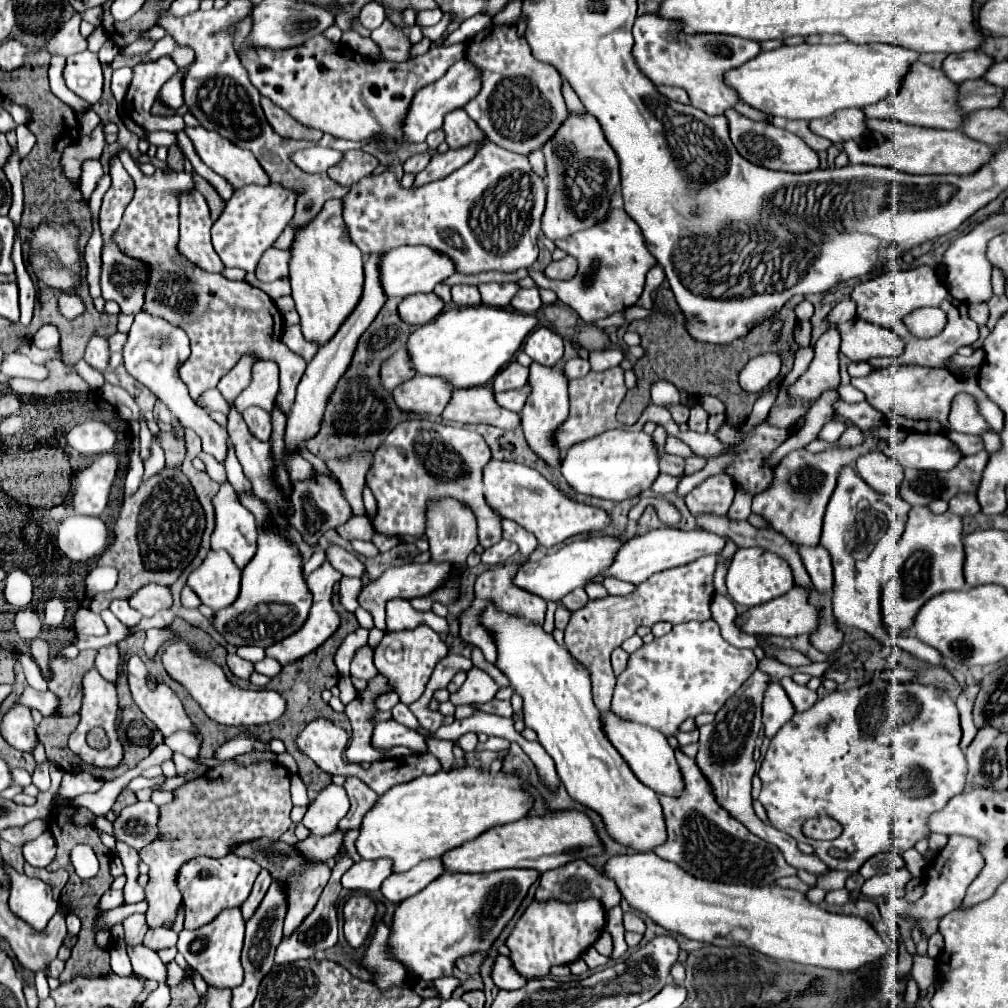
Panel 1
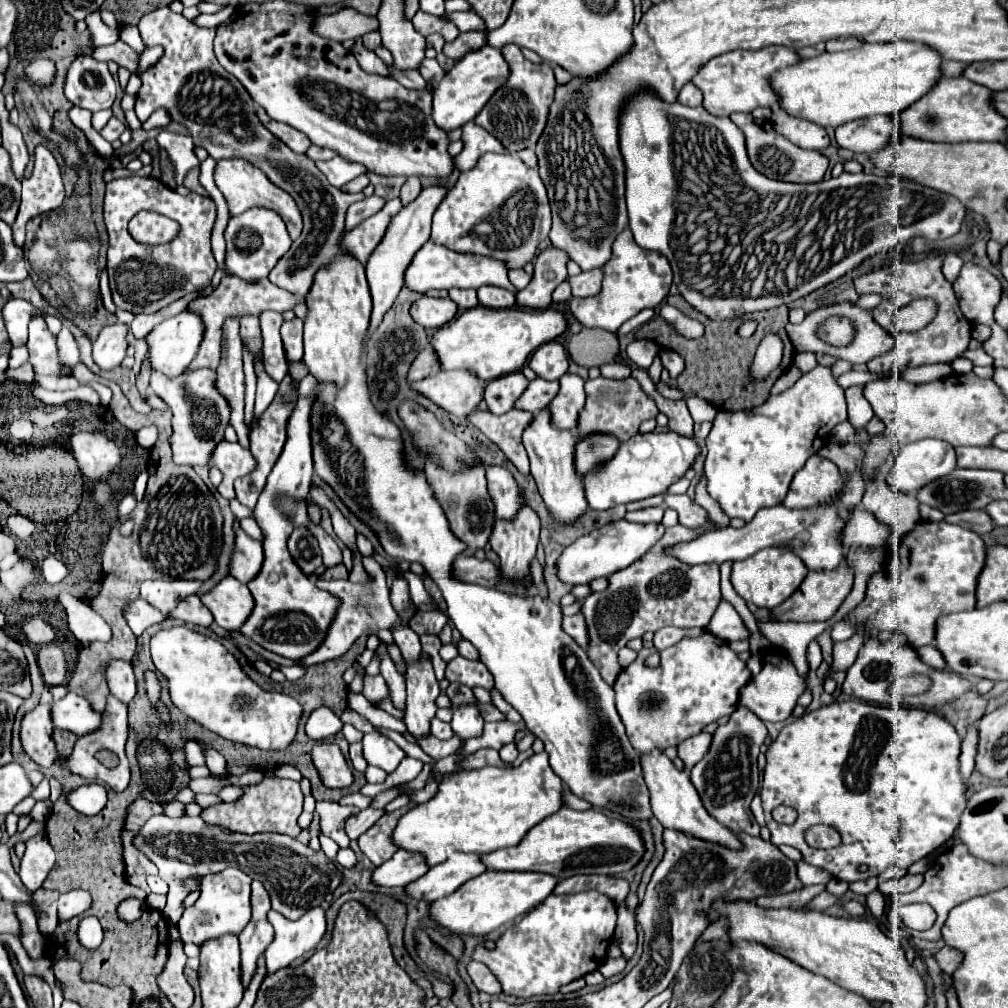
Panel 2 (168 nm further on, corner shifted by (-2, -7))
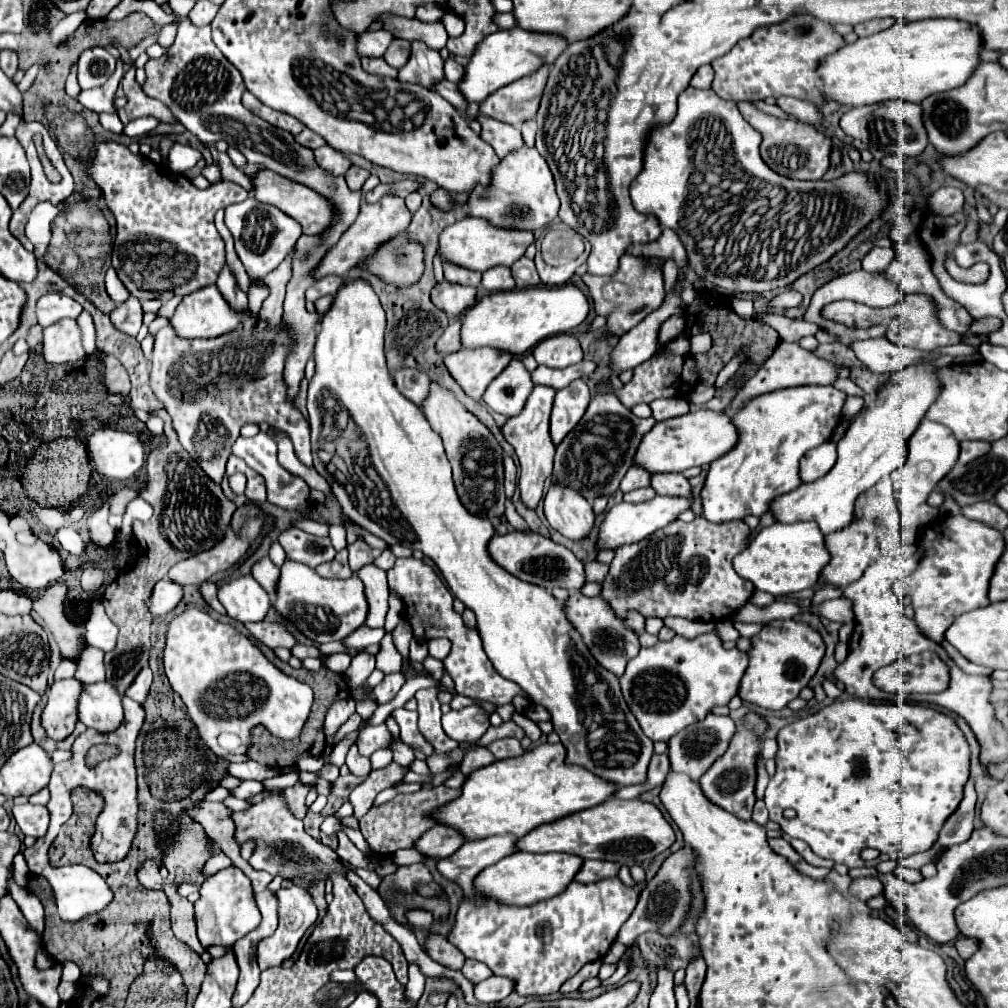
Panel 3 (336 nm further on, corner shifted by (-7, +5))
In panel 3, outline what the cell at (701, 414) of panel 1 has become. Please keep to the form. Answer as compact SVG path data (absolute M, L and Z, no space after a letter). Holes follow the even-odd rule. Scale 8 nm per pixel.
M780 341L778 349L768 357L768 361L760 367L760 371L754 377L750 377L748 383L738 390L730 405L723 412L732 416L742 408L742 403L764 393L772 393L772 391L786 389L786 387L800 387L800 385L830 385L834 379L836 379L834 365L830 361L816 357L814 353L802 349L798 343Z

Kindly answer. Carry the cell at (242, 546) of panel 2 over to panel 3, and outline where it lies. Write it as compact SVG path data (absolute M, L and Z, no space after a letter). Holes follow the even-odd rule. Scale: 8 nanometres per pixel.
M260 559L254 567L252 567L252 577L262 585L262 587L276 587L278 579L280 579L280 569L268 559Z

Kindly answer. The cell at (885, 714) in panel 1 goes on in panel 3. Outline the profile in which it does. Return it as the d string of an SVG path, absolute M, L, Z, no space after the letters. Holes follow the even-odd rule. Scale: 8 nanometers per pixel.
M862 699L834 701L832 705L820 709L814 715L808 715L806 719L800 719L796 723L786 725L778 733L778 747L780 749L778 749L778 755L776 755L776 775L770 777L766 797L764 797L766 807L770 811L770 819L774 823L778 823L780 829L786 835L806 841L816 855L828 857L828 859L832 859L836 863L844 863L848 867L866 867L868 865L868 861L860 859L860 851L864 847L874 847L874 849L880 851L880 857L872 861L874 865L878 865L880 861L892 859L894 855L910 857L914 853L930 849L936 843L944 821L960 805L962 789L964 789L964 785L968 781L968 775L970 775L970 771L968 771L968 767L970 767L970 749L968 749L968 743L966 743L962 731L956 727L956 723L948 715L944 715L944 713L932 709L932 707L924 707L924 705L908 705L908 703L904 703L904 705L884 705L884 703L870 703L870 701L862 701ZM788 807L796 811L794 819L786 819L782 815L782 811L788 809Z

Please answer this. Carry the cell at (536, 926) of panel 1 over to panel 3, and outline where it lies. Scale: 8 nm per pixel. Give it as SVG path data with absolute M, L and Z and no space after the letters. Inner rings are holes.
M618 877L590 885L572 881L564 893L528 907L502 905L474 891L472 897L462 897L448 941L468 959L486 963L494 975L514 979L518 995L550 995L582 965L608 953L620 927L634 911L644 885L646 881L626 887Z

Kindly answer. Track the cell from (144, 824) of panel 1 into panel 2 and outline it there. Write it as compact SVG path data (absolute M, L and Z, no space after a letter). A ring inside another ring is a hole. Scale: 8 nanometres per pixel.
M153 815L139 829L133 845L159 867L159 877L169 883L167 905L163 909L163 915L169 923L177 923L183 913L181 901L187 897L187 889L181 887L181 879L193 875L203 877L207 873L219 873L227 867L243 869L251 879L257 879L265 885L271 895L273 909L287 919L299 919L305 911L321 905L341 881L341 871L325 857L323 851L313 851L293 837L277 833L233 833L225 827L207 825L201 817L171 819L165 815Z

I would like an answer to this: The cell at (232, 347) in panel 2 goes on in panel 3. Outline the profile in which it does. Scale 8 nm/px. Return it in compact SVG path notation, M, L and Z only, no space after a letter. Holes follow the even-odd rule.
M228 265L222 267L220 275L218 275L218 281L216 281L218 289L222 291L224 299L232 305L232 307L246 307L248 305L248 299L246 299L246 293L238 287L236 283L236 277L232 273L232 269Z

